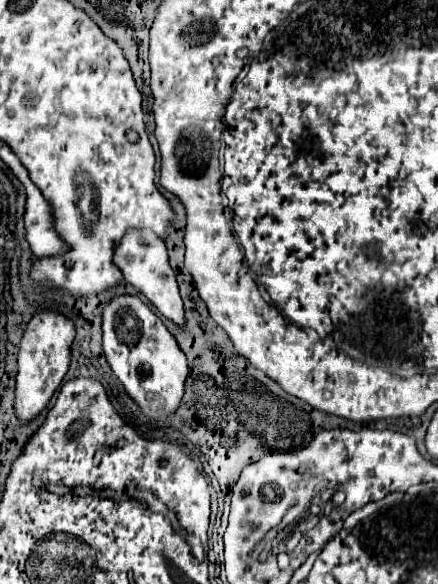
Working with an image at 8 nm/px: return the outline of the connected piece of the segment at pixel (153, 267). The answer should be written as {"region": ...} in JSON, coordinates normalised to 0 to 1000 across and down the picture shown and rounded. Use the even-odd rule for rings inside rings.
{"region":[[[299,392],[276,409],[276,420],[267,423],[263,447],[267,447],[272,461],[281,461],[285,481],[299,485],[313,498],[322,498],[372,543],[390,546],[404,560],[422,560],[422,529],[418,529],[418,512],[409,505],[400,464],[386,454],[386,437],[381,437],[377,416],[349,396]]]}

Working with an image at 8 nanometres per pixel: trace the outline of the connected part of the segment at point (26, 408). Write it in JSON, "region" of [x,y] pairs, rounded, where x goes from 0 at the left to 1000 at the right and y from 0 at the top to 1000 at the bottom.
{"region":[[[89,533],[66,550],[48,601],[43,601],[43,639],[39,639],[39,666],[34,666],[34,704],[48,724],[66,721],[112,690],[116,676],[144,652],[158,632],[158,598],[171,577],[167,553],[126,533]]]}

